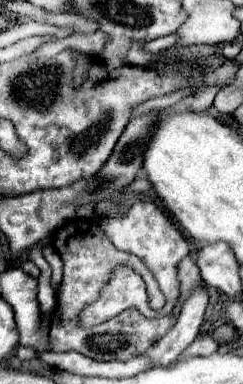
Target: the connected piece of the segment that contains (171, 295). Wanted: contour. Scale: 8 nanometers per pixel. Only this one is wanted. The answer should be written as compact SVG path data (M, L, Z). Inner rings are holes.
M136 202L132 204L132 208L124 214L124 216L102 216L98 218L98 226L110 236L112 244L118 250L136 254L138 258L142 258L146 262L146 266L154 272L154 278L160 284L162 294L166 296L166 306L162 310L152 310L150 304L132 304L134 308L138 308L146 318L158 318L158 316L166 316L174 310L176 300L180 296L180 280L178 280L178 264L182 258L186 258L190 254L190 246L184 240L182 232L168 220L168 216L152 202Z

